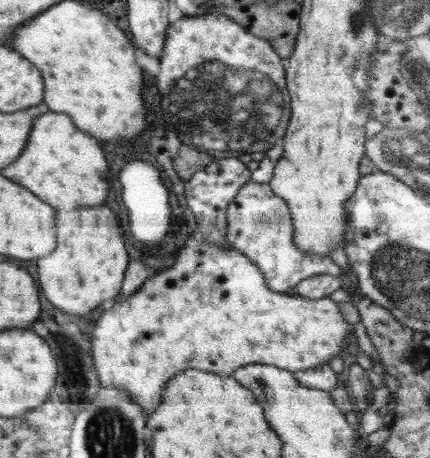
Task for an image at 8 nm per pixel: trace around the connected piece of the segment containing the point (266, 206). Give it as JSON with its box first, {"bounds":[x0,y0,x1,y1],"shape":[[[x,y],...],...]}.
{"bounds":[227,180,341,293],"shape":[[[250,180],[242,186],[228,212],[227,242],[258,264],[270,290],[290,293],[295,284],[307,278],[329,274],[340,277],[341,268],[328,256],[310,256],[294,244],[294,229],[285,200],[273,193],[269,183]]]}

